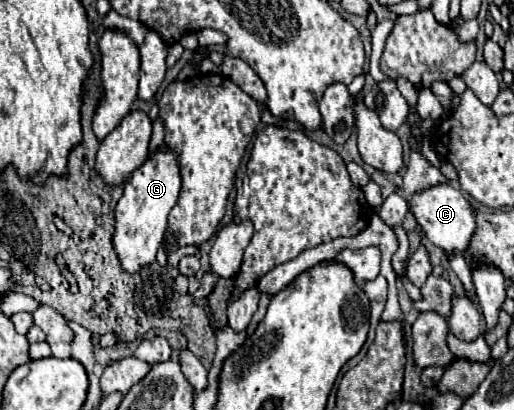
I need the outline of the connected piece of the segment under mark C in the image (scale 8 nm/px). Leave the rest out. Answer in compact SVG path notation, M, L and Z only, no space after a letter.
M437 184L421 192L415 192L413 196L407 194L405 198L407 198L411 214L415 216L415 222L435 246L443 250L465 250L469 246L471 236L475 232L475 220L473 220L469 202L459 190L455 190L449 184Z

